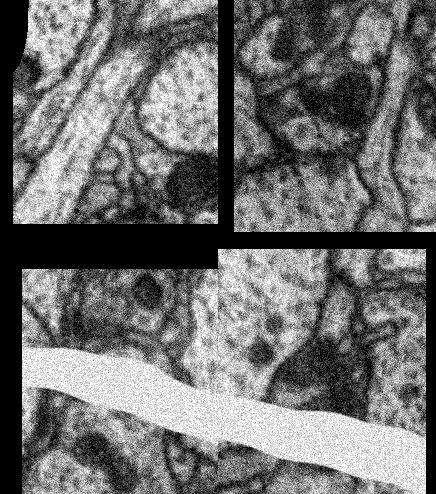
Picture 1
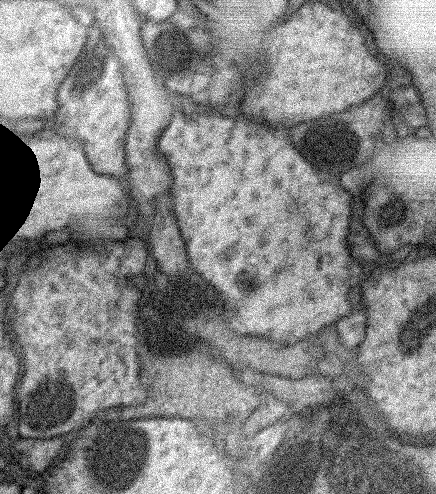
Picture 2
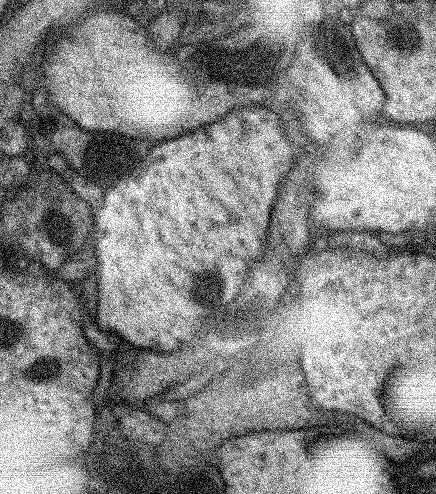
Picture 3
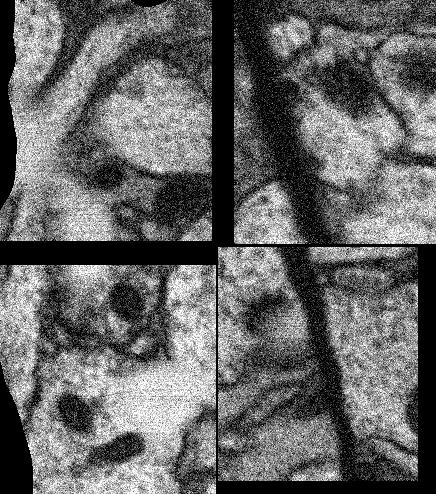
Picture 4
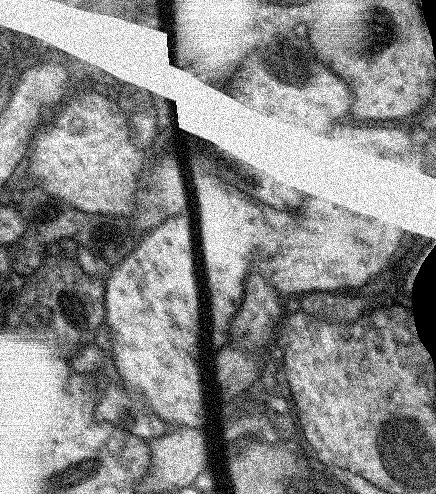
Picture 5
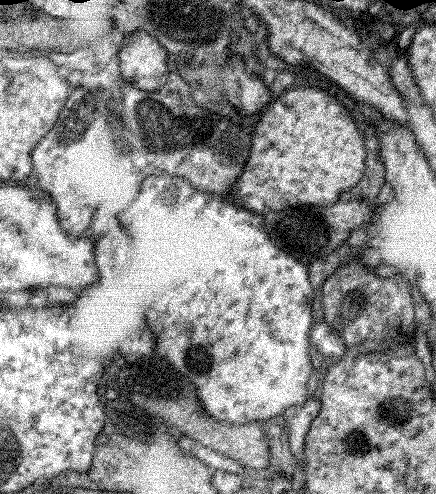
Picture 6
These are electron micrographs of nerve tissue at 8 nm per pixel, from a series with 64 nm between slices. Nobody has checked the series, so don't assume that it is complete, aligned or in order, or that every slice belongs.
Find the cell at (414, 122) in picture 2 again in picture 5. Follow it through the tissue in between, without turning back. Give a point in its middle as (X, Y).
(5, 227)

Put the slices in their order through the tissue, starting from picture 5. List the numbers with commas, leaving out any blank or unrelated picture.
5, 4, 3, 6, 1, 2

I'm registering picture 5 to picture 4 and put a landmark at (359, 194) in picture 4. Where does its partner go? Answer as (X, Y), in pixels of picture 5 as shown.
(295, 213)

